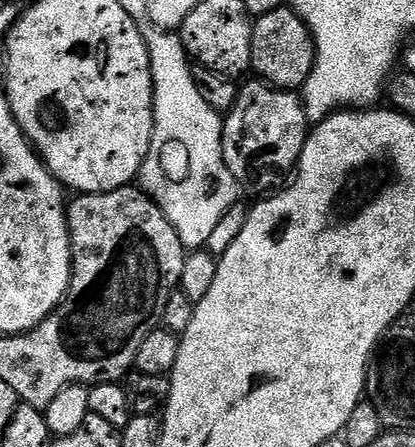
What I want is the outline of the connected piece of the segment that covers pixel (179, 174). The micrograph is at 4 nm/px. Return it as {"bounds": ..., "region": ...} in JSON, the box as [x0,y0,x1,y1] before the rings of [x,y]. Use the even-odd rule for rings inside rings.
{"bounds":[138,21,234,249],"region":[[[149,21],[139,22],[138,28],[146,42],[154,82],[154,128],[142,166],[140,187],[170,218],[182,246],[202,249],[230,207],[229,193],[222,187],[214,187],[210,178],[215,175],[227,185],[234,182],[222,152],[223,116],[200,97],[181,34],[163,31]],[[202,191],[206,191],[206,195],[202,195]]]}

